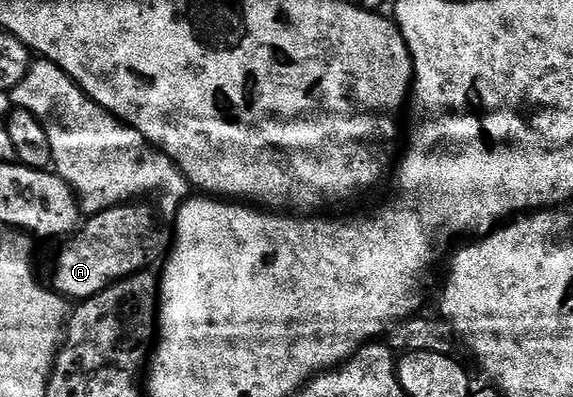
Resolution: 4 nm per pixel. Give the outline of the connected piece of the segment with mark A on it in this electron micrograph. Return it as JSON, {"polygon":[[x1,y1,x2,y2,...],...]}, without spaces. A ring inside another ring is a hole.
{"polygon":[[125,203,91,214,80,228,71,234,70,240,64,243,69,245,61,247,60,254,56,257,56,270,52,273,52,281,50,280,51,288,65,299,76,297,77,302,82,302,87,297,98,295,116,281,132,277,135,273,145,272,152,267,148,265,154,264,156,260,159,262,165,256,170,241,169,238,164,238,164,233,156,222,157,210,153,206,152,210,150,206,144,204,148,203]]}

